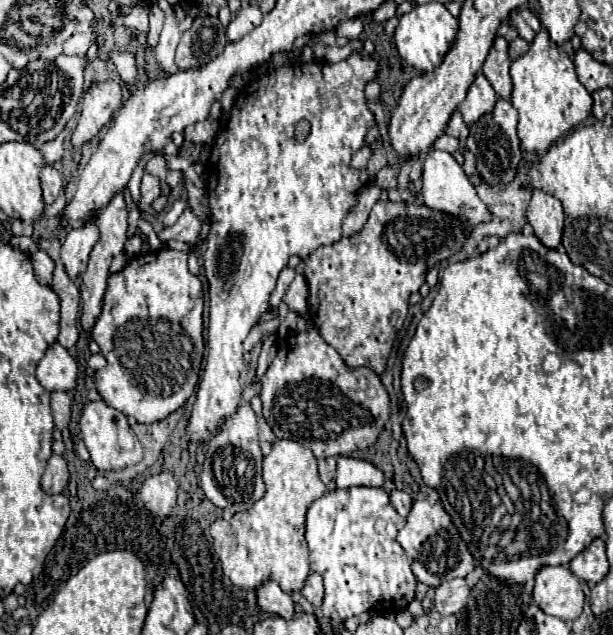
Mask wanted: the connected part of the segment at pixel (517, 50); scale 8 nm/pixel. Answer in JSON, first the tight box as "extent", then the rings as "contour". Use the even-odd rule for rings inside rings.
{"extent":[510,38,530,60],"contour":[[[522,38],[512,40],[510,42],[510,60],[516,60],[516,58],[524,56],[528,52],[528,48],[530,48],[530,44],[526,40],[522,40]]]}

